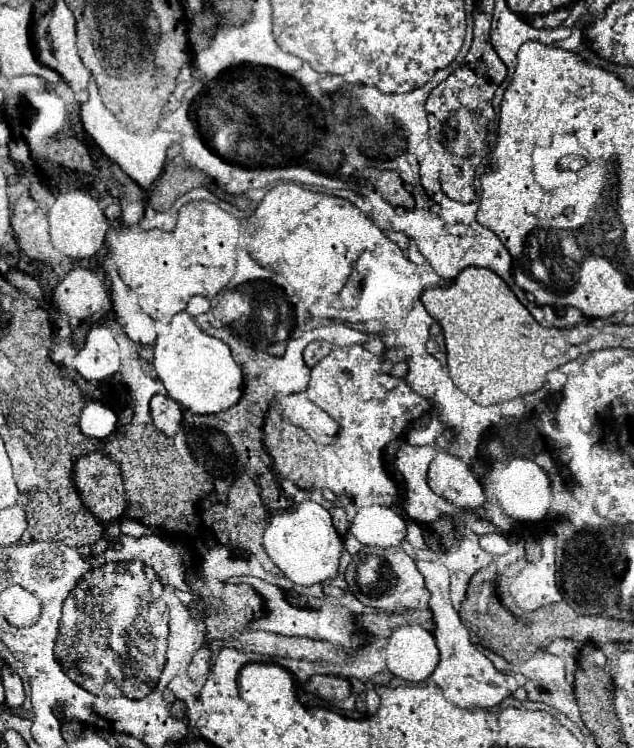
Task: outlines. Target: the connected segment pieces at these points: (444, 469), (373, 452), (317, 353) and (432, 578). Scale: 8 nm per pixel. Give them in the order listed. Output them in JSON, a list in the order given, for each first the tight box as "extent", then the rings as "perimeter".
[{"extent":[428,450,485,509],"perimeter":[[[440,450],[428,466],[428,486],[438,496],[450,500],[464,509],[475,509],[485,503],[481,484],[470,470],[468,464],[446,450]]]},{"extent":[340,374,428,504],"perimeter":[[[380,374],[372,380],[372,400],[368,400],[354,422],[344,422],[340,430],[340,458],[342,458],[342,482],[346,492],[354,496],[358,504],[368,504],[378,500],[380,504],[390,504],[396,498],[396,484],[384,472],[380,462],[380,450],[386,442],[396,438],[396,432],[402,432],[406,422],[414,412],[428,410],[428,400],[414,392],[402,378],[390,374]]]},{"extent":[304,340,332,364],"perimeter":[[[314,340],[314,342],[308,344],[306,350],[304,350],[304,364],[316,364],[316,362],[322,360],[330,350],[332,350],[332,344],[330,344],[330,342]]]},{"extent":[418,560,518,708],"perimeter":[[[418,560],[418,572],[424,578],[424,586],[428,590],[428,608],[432,614],[432,634],[436,640],[436,646],[440,650],[440,664],[436,672],[432,674],[432,682],[444,690],[444,696],[464,708],[472,706],[482,706],[490,708],[496,706],[502,698],[506,698],[510,692],[518,688],[516,680],[510,674],[502,674],[494,668],[494,664],[480,652],[478,646],[472,642],[472,634],[468,626],[462,622],[460,614],[454,610],[448,594],[448,584],[450,584],[450,574],[448,570],[438,564],[438,562],[424,562]]]}]

